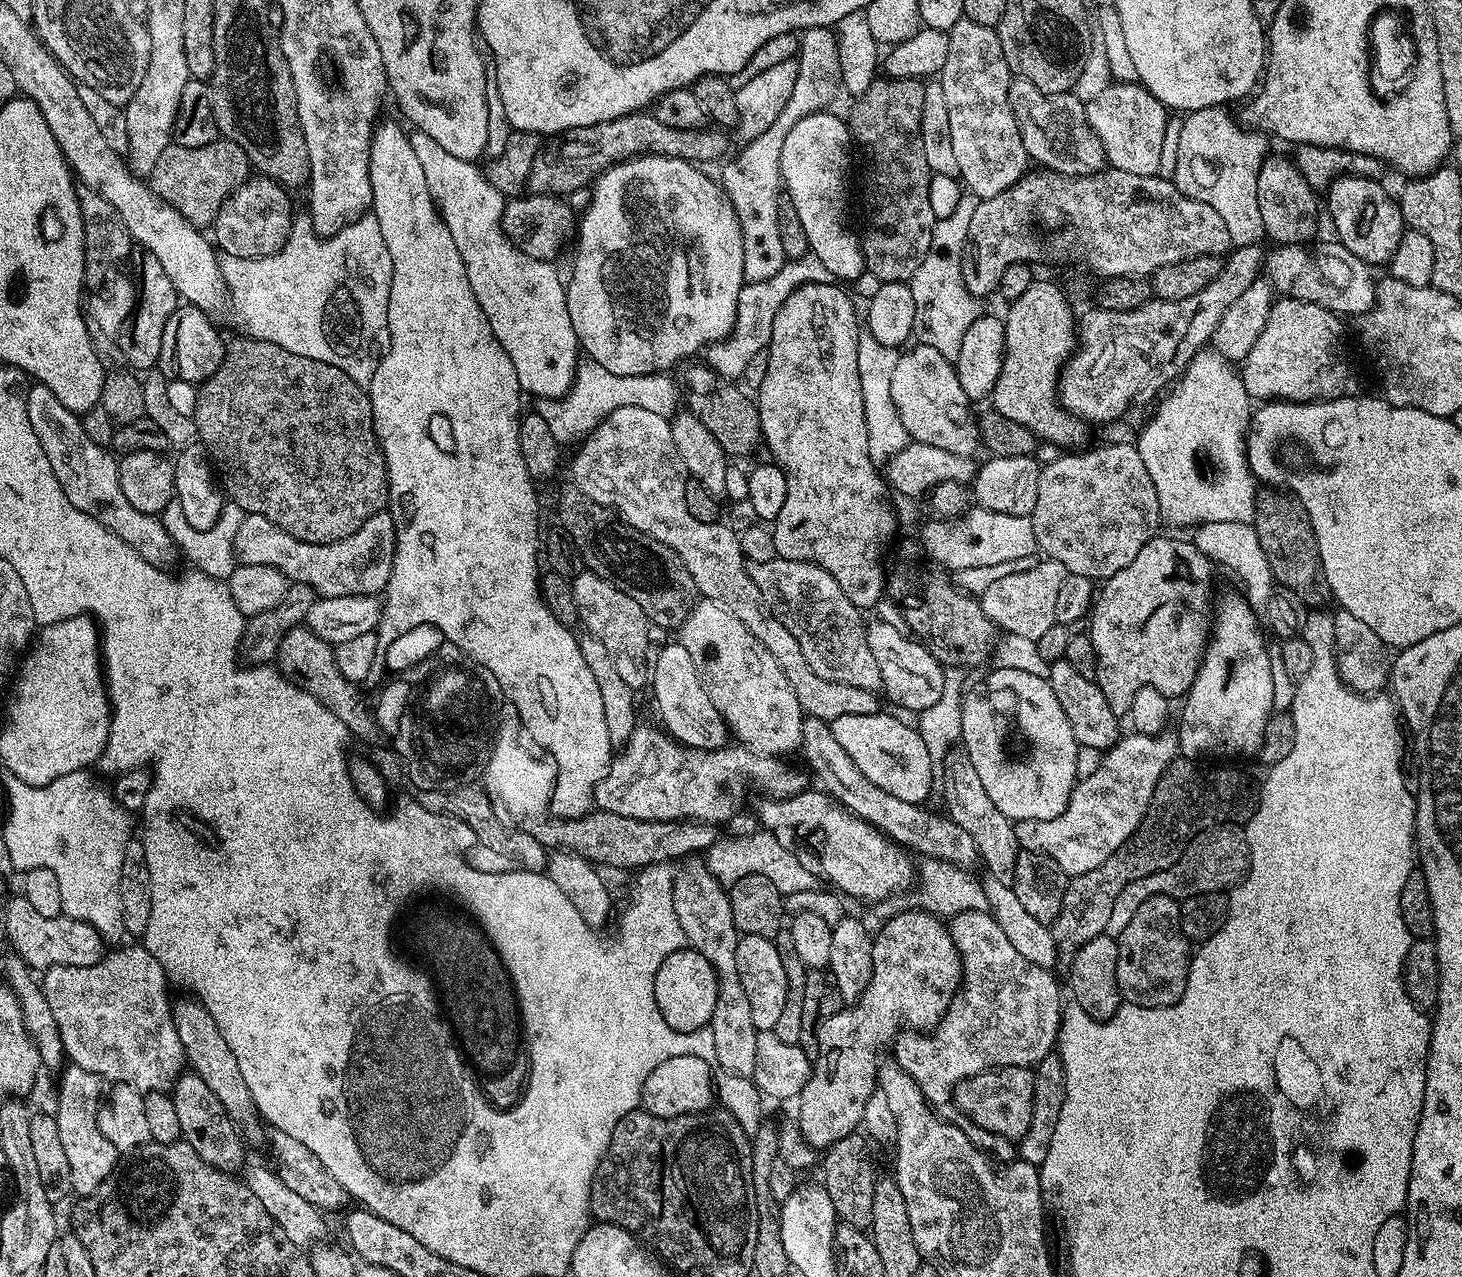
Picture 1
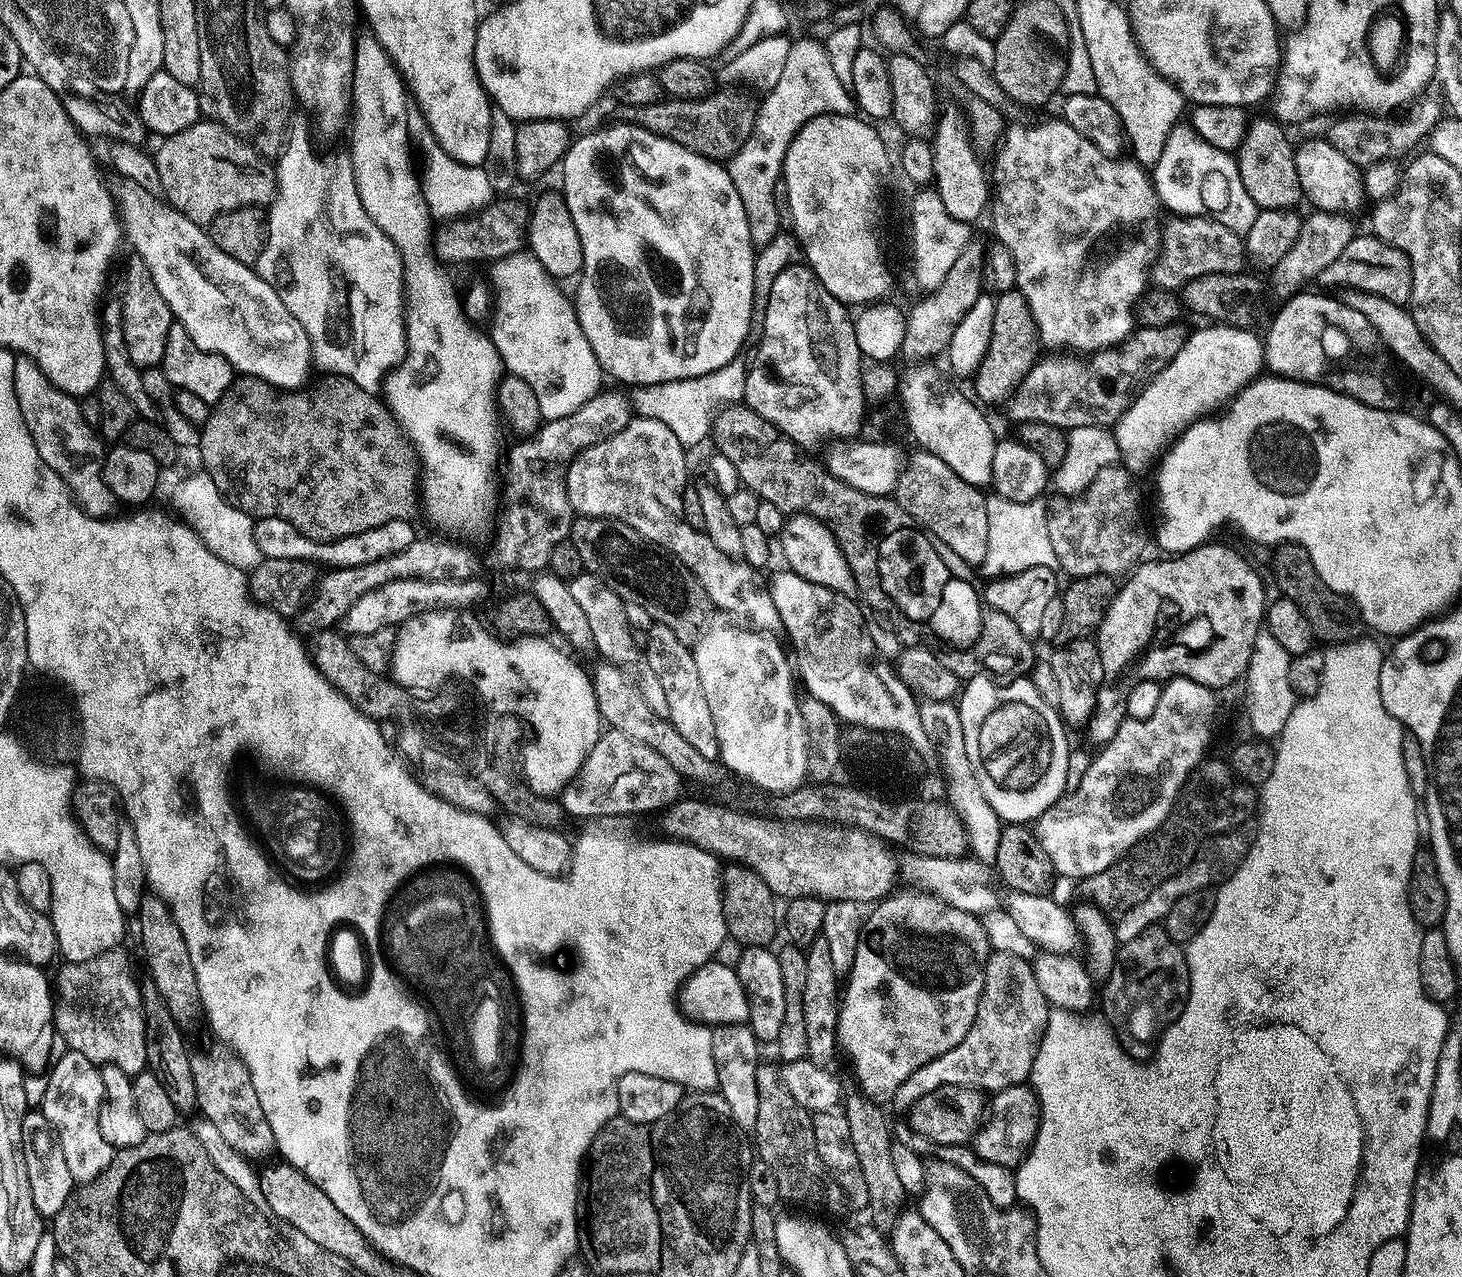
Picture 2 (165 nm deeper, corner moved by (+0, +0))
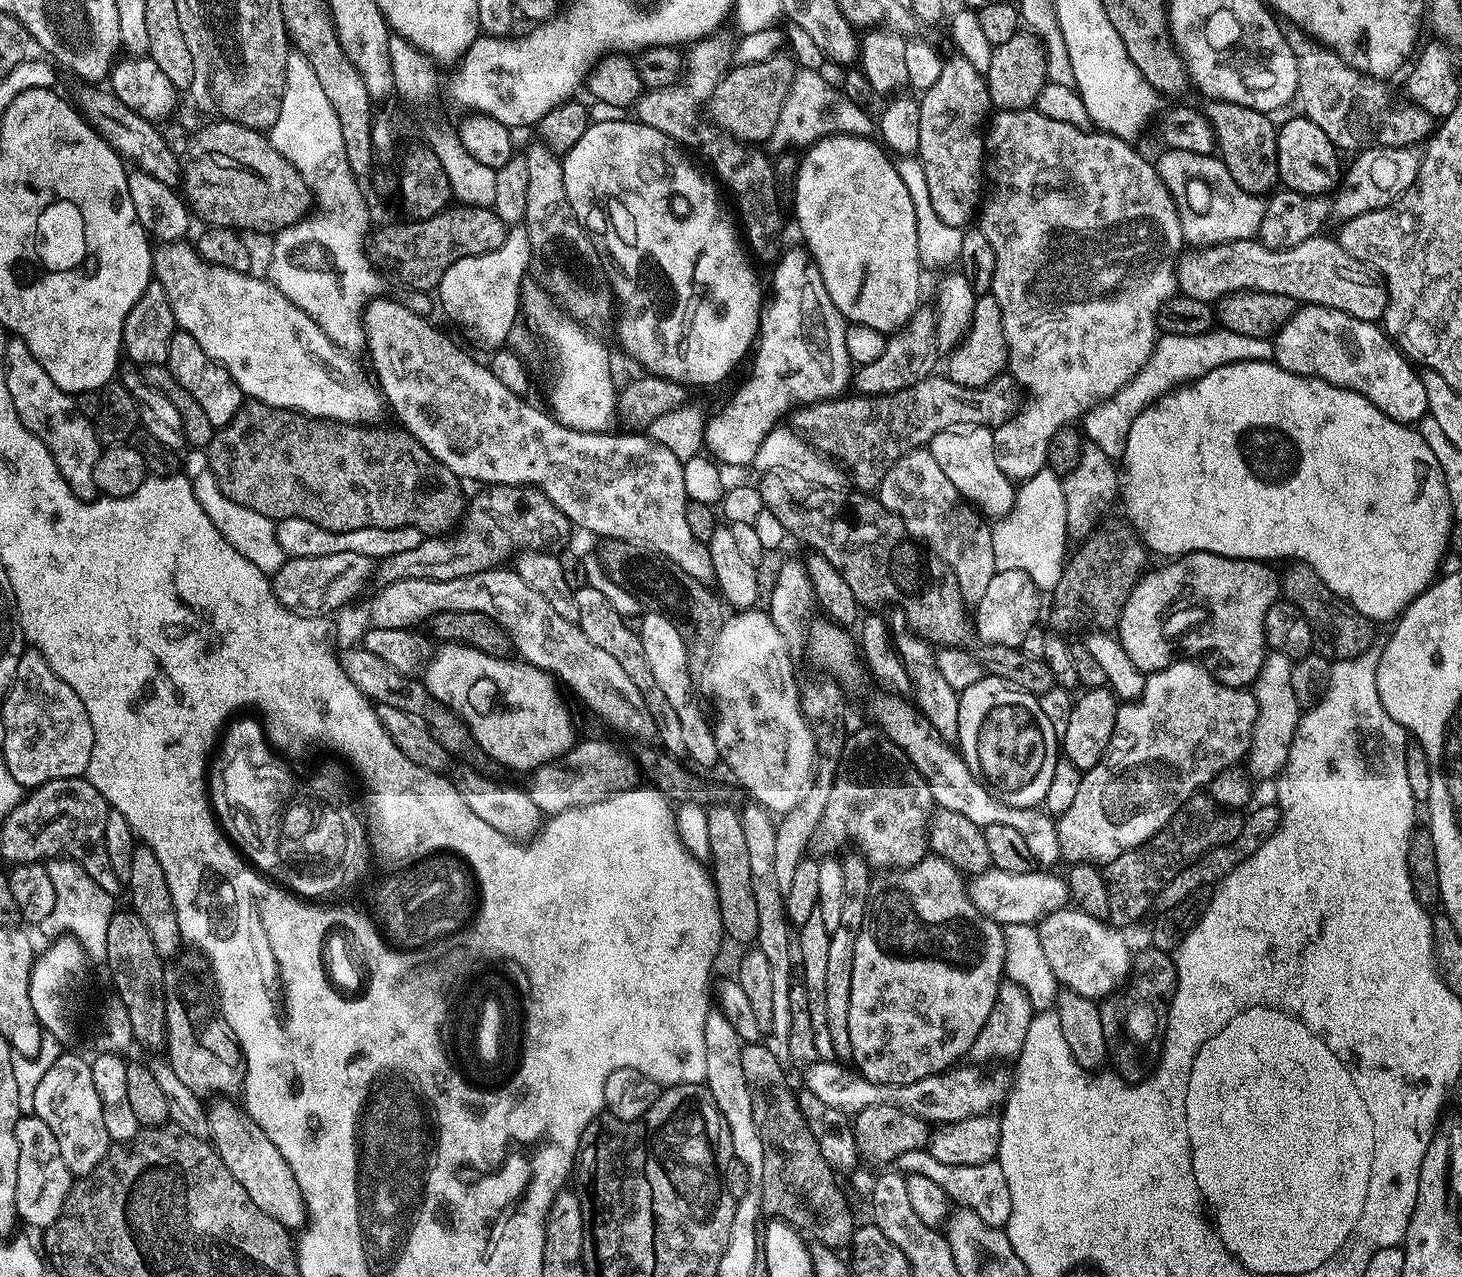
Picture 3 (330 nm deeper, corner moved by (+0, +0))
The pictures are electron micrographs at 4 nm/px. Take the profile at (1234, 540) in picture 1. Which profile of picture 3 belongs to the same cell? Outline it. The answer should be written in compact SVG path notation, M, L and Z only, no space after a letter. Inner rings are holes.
M1274 651L1265 655L1264 666L1256 683L1250 688L1252 695L1256 697L1258 718L1246 760L1288 760L1290 742L1294 742L1294 730L1302 715L1298 698L1294 698L1294 686L1290 686L1293 663L1290 658Z

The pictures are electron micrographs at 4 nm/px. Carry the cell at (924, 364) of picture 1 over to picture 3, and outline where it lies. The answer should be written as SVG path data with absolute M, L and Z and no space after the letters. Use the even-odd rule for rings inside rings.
M973 428L943 432L933 438L930 451L938 466L954 482L964 499L988 518L1003 518L1016 502L1017 485L1003 475L994 458L991 428ZM968 431L968 432L964 432Z

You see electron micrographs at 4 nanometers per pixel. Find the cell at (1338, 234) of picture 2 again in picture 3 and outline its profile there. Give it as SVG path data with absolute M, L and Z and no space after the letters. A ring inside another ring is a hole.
M1415 147L1405 148L1365 148L1352 165L1347 165L1346 173L1339 183L1340 194L1334 198L1334 212L1338 217L1347 218L1373 212L1379 208L1389 208L1393 202L1416 180L1422 159Z

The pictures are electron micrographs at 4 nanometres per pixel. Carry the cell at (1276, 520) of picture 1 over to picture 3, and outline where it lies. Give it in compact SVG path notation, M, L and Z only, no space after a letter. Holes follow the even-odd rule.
M1292 562L1285 568L1288 569L1282 572L1283 599L1298 606L1298 610L1302 610L1306 622L1310 622L1312 642L1319 655L1325 656L1327 660L1333 662L1353 660L1373 647L1373 621L1364 616L1357 608L1346 603L1342 597L1336 596L1334 590L1330 590L1326 586L1326 582L1322 582L1322 578L1318 578L1318 574L1309 564Z

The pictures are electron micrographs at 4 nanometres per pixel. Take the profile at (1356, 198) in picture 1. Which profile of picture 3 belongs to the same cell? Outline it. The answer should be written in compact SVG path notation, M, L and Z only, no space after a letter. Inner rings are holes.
M1297 114L1283 125L1279 125L1276 133L1276 161L1278 162L1279 183L1289 192L1301 192L1307 196L1321 196L1329 193L1337 185L1342 176L1342 164L1335 144L1326 138L1326 133L1314 126L1307 116Z

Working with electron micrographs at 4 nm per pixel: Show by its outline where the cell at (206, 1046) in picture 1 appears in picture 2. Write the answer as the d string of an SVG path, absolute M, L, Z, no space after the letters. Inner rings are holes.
M145 894L138 913L140 919L140 944L144 947L144 960L148 963L150 982L158 990L166 1010L179 1024L181 1029L188 1030L195 1020L205 1019L202 998L198 992L200 979L194 974L194 962L190 962L190 950L186 950L186 938L178 930L168 903L155 894Z

